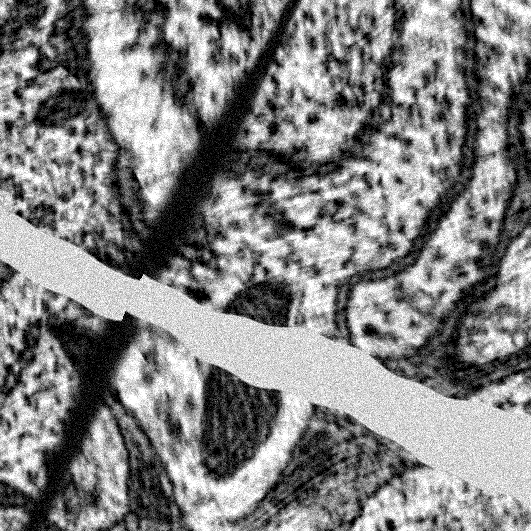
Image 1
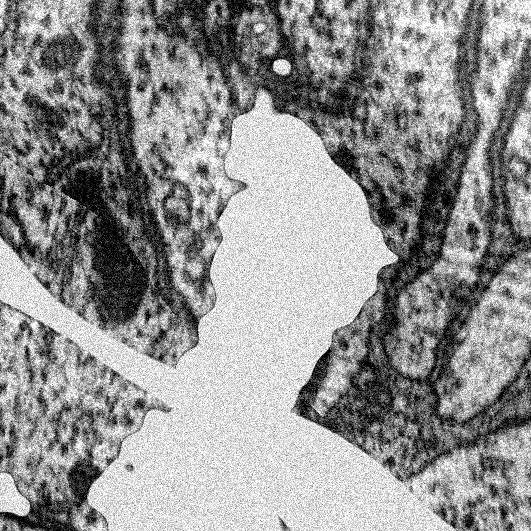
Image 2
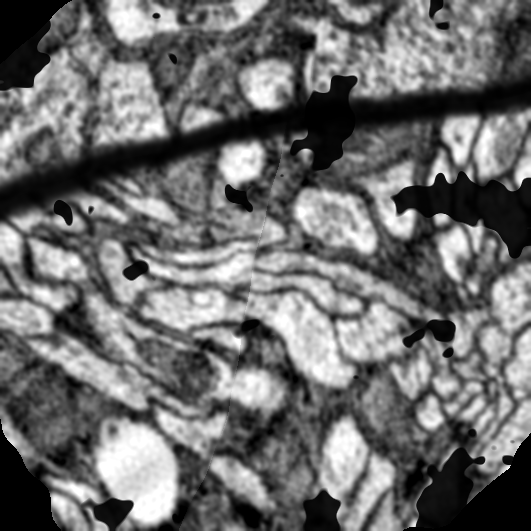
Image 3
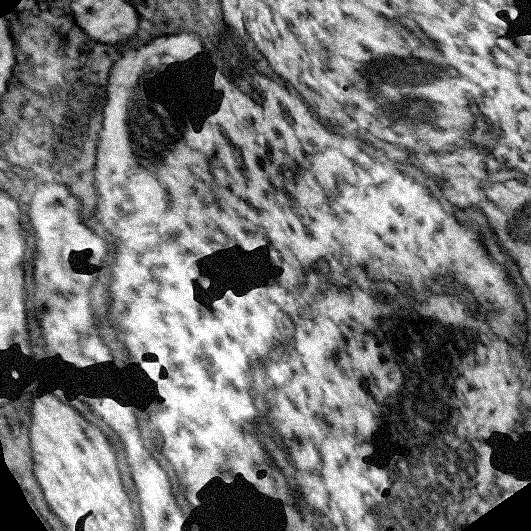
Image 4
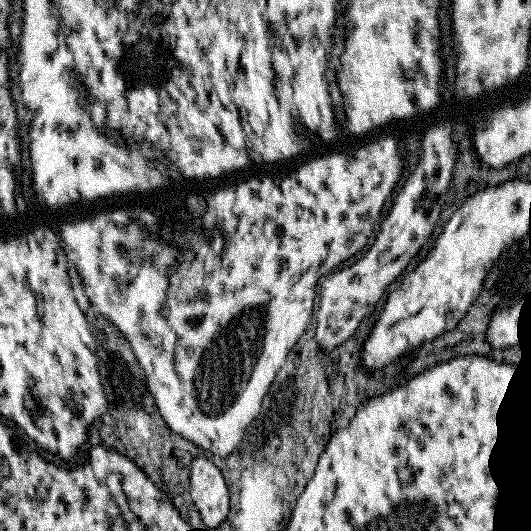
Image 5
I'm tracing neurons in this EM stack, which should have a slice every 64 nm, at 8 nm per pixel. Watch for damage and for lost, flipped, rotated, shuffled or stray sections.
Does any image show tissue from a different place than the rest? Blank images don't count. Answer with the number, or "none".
3

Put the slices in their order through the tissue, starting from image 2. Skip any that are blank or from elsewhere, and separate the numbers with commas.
2, 4, 5, 1

